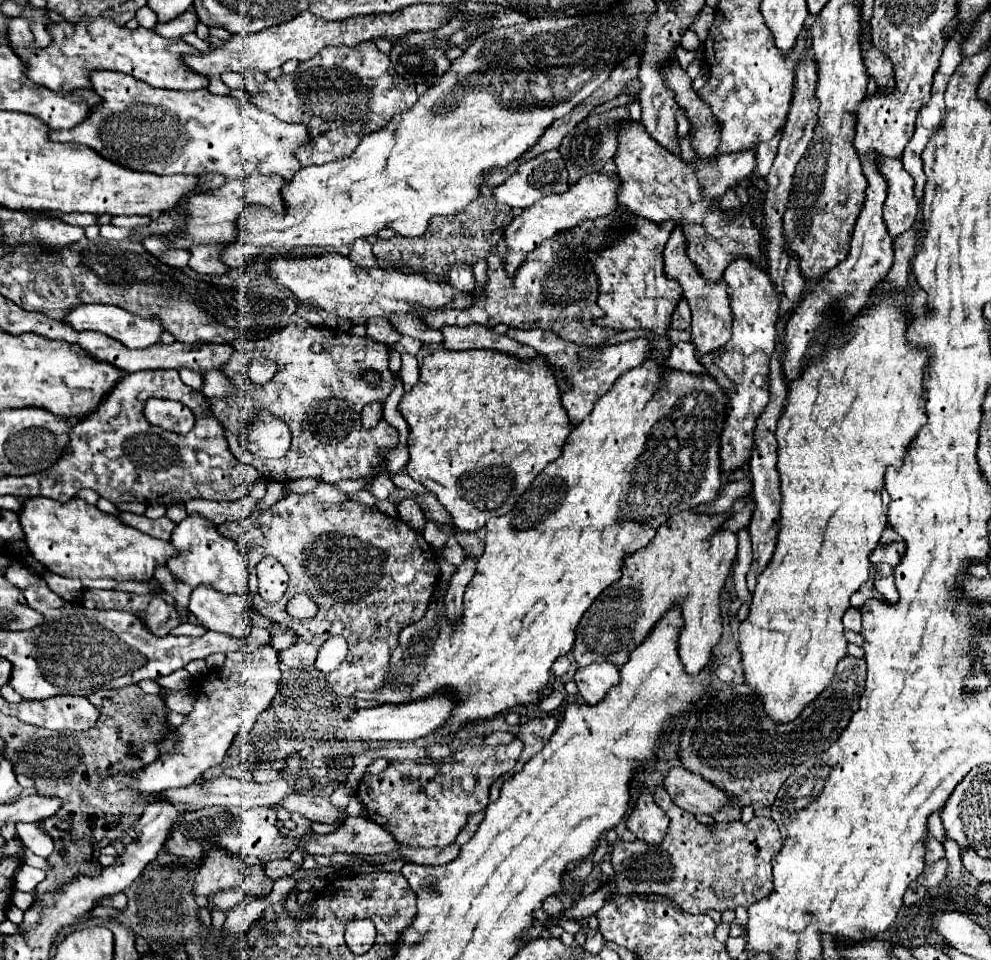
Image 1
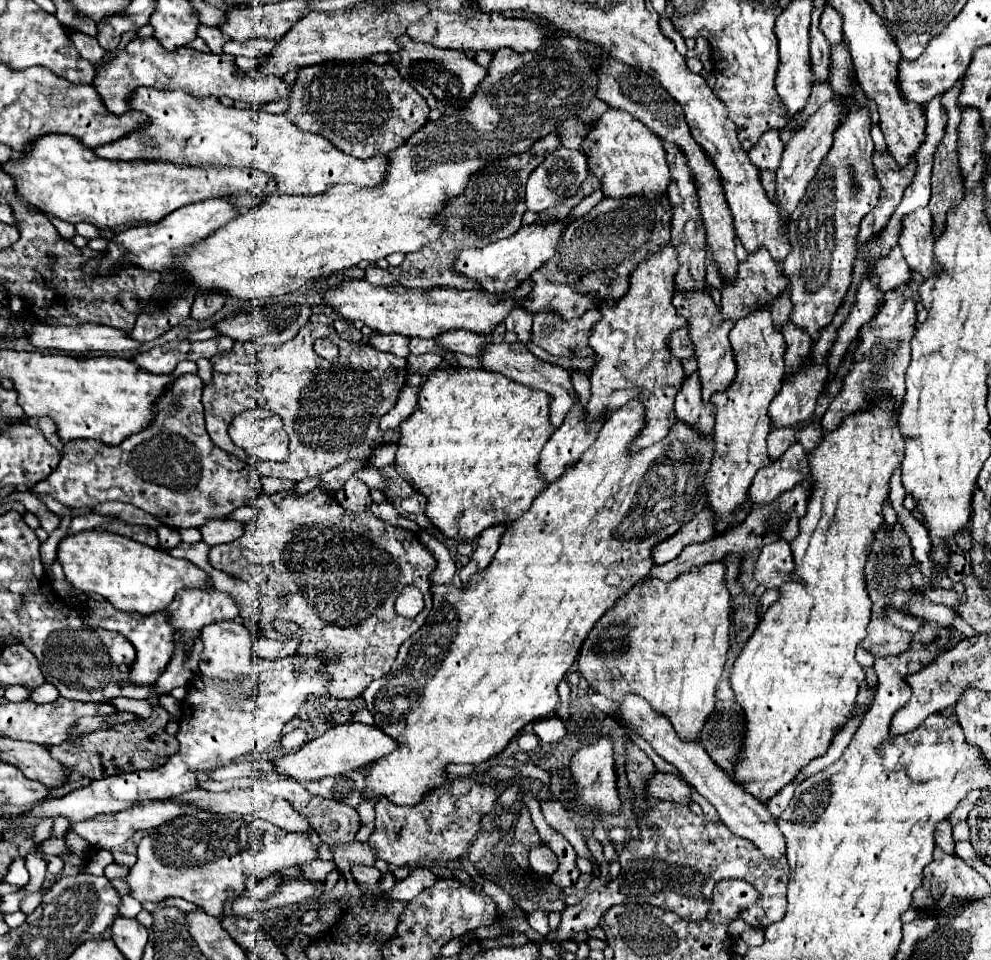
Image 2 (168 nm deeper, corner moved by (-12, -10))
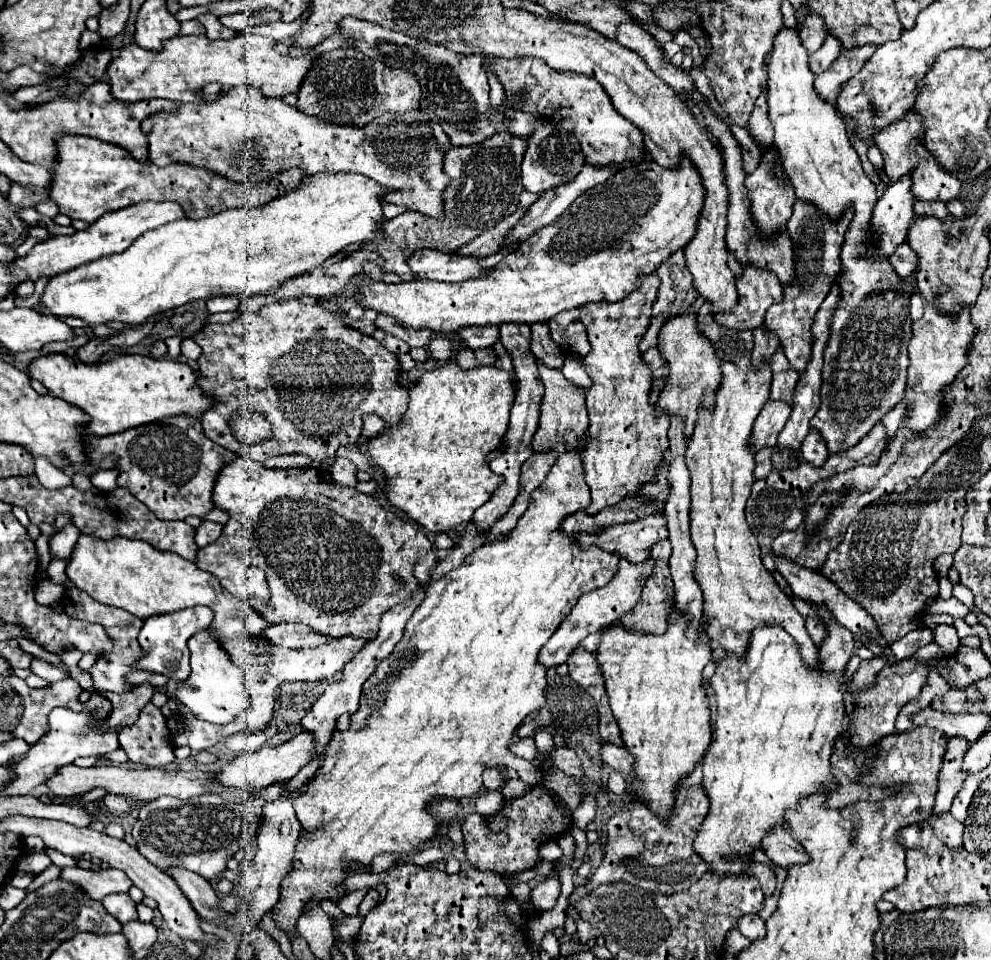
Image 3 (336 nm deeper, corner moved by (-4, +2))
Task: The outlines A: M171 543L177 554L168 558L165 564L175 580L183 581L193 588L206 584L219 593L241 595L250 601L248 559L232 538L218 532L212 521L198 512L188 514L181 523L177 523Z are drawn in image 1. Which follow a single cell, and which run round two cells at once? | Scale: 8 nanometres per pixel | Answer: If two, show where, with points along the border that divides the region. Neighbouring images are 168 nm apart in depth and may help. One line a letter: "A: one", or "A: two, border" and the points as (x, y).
A: one

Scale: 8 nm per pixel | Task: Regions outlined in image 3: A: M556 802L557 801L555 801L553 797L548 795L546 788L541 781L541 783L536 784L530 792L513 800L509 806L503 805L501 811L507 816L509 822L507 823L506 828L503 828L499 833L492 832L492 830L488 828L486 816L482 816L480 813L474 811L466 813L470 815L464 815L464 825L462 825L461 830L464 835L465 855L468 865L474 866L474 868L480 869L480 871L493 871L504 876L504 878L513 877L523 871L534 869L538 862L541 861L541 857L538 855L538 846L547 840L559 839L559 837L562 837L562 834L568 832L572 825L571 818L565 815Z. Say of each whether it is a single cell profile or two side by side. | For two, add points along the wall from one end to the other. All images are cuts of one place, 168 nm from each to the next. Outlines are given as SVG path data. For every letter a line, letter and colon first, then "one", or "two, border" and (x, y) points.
A: one

